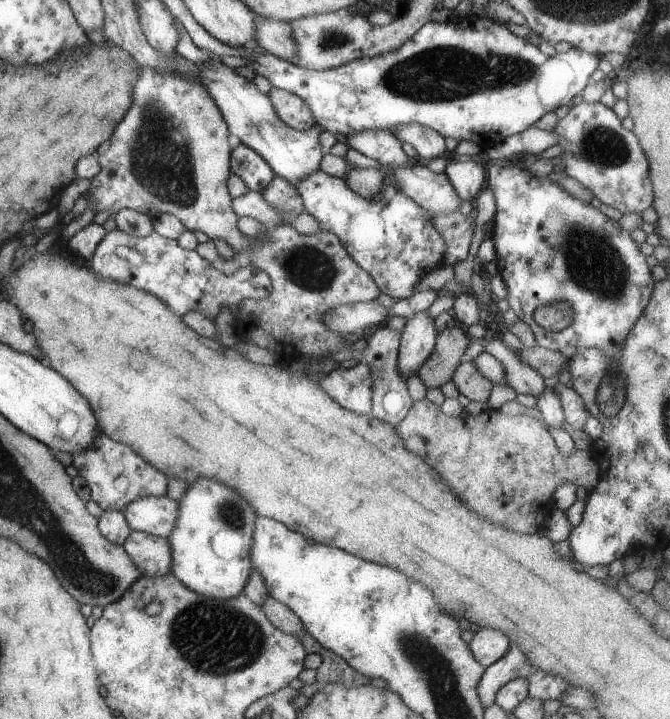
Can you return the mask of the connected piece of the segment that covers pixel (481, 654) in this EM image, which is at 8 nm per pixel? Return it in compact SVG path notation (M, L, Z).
M481 628L476 632L469 647L482 666L489 667L500 660L510 648L510 639L499 630Z

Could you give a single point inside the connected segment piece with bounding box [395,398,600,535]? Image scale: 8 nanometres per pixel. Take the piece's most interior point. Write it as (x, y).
(506, 468)

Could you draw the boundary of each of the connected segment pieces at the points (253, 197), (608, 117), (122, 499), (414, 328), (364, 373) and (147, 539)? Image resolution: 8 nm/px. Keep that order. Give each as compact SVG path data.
M250 191L240 197L232 199L233 211L239 216L250 216L256 218L265 227L272 227L282 224L282 214L275 208L272 208L261 192Z
M582 101L558 121L554 131L559 134L558 144L563 148L561 156L566 174L592 190L600 202L617 208L623 214L641 213L653 206L653 184L649 179L647 156L638 137L622 127L612 109L602 103Z
M102 432L96 437L95 445L91 449L72 456L71 465L76 467L78 476L90 487L91 500L104 511L120 512L133 500L166 494L169 478L163 472L148 464L133 448L113 441Z
M420 311L408 318L400 333L397 369L407 382L434 352L439 332L435 327L435 320L426 311Z
M359 362L356 366L332 371L319 381L327 395L330 395L347 411L365 415L373 407L373 378L366 363Z
M131 531L123 549L142 577L159 577L172 573L172 555L168 539L142 531Z

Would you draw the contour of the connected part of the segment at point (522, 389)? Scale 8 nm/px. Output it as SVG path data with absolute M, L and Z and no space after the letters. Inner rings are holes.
M502 339L488 341L484 352L490 353L504 365L505 382L516 390L518 395L534 395L538 398L546 388L545 380Z

